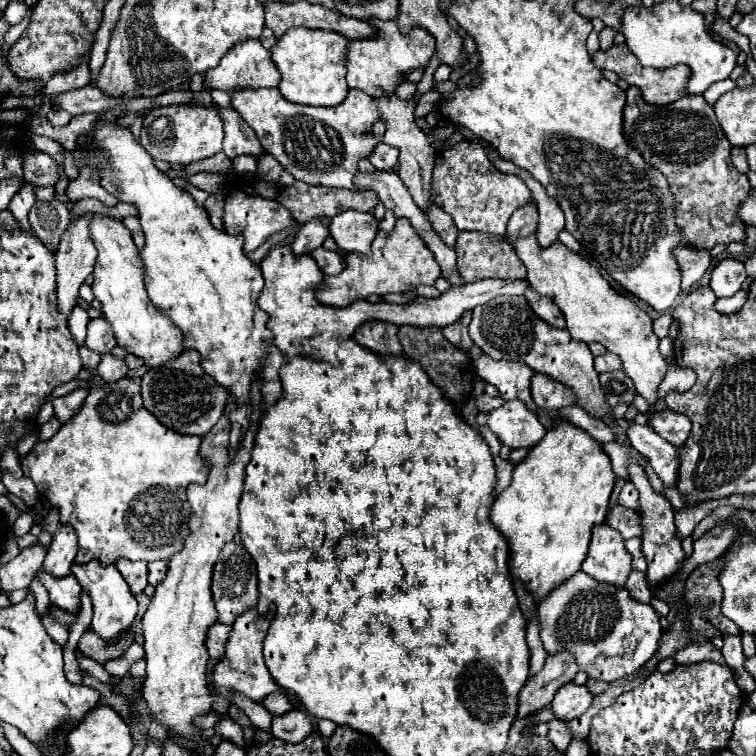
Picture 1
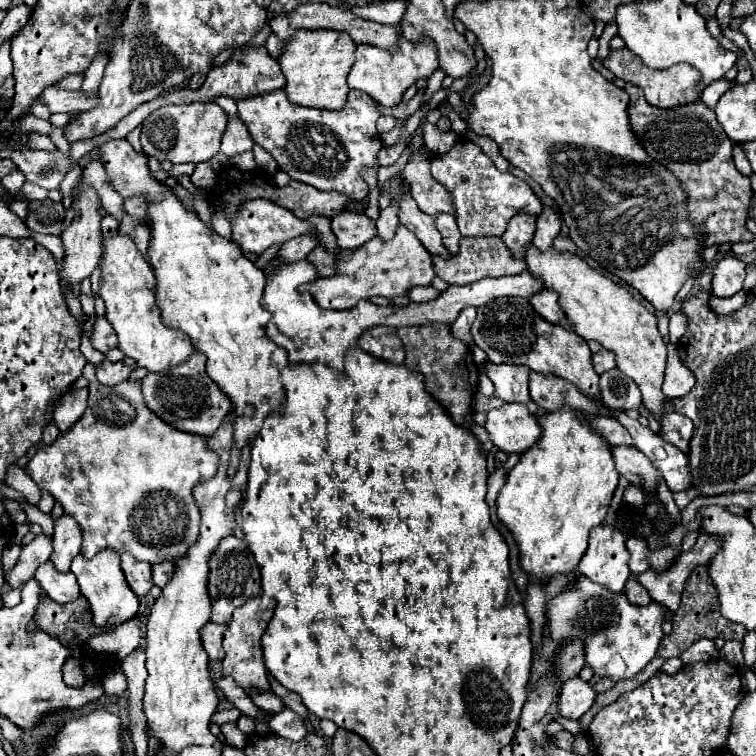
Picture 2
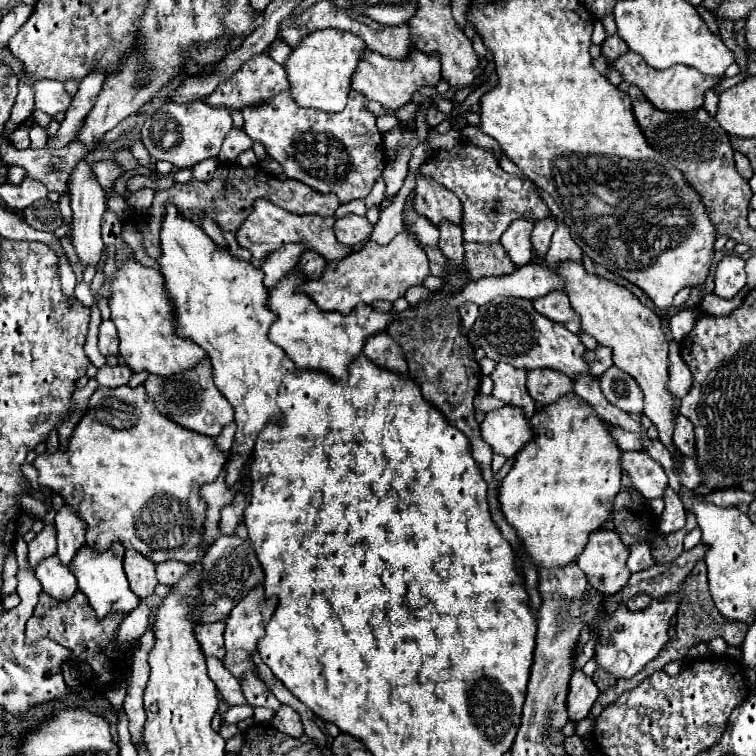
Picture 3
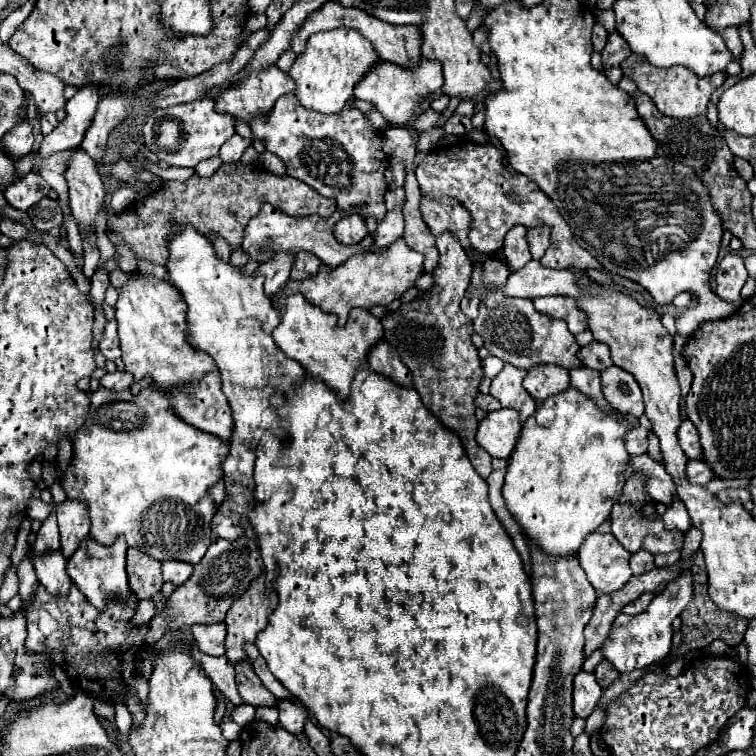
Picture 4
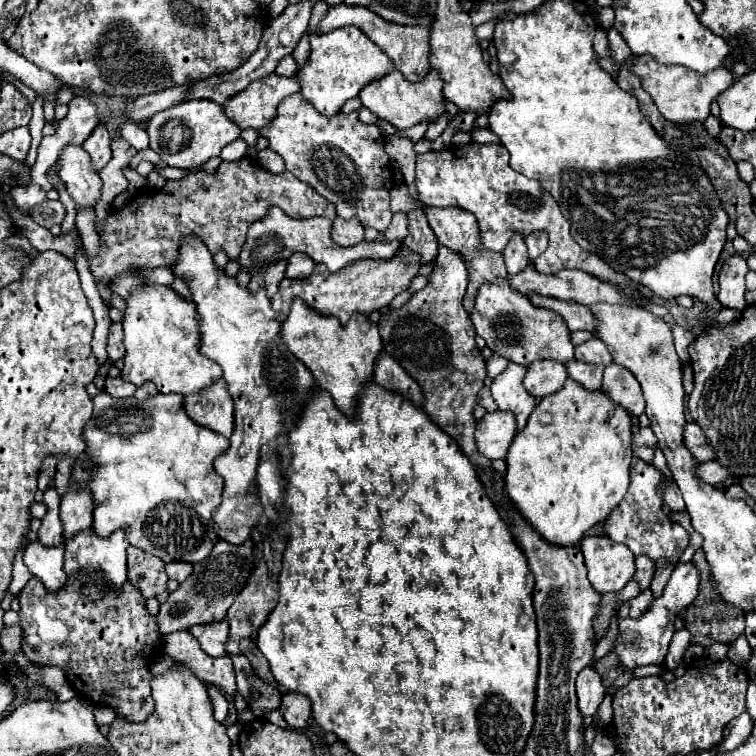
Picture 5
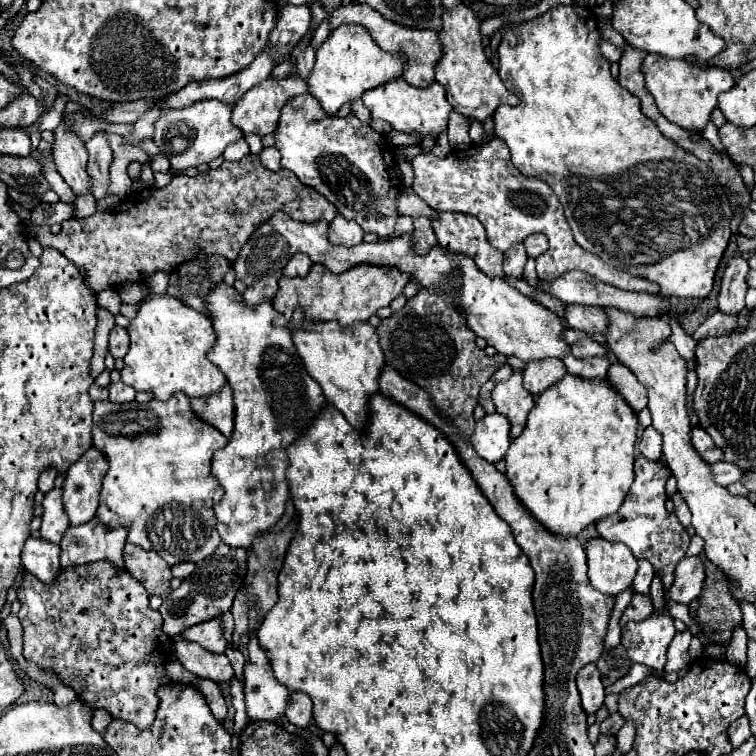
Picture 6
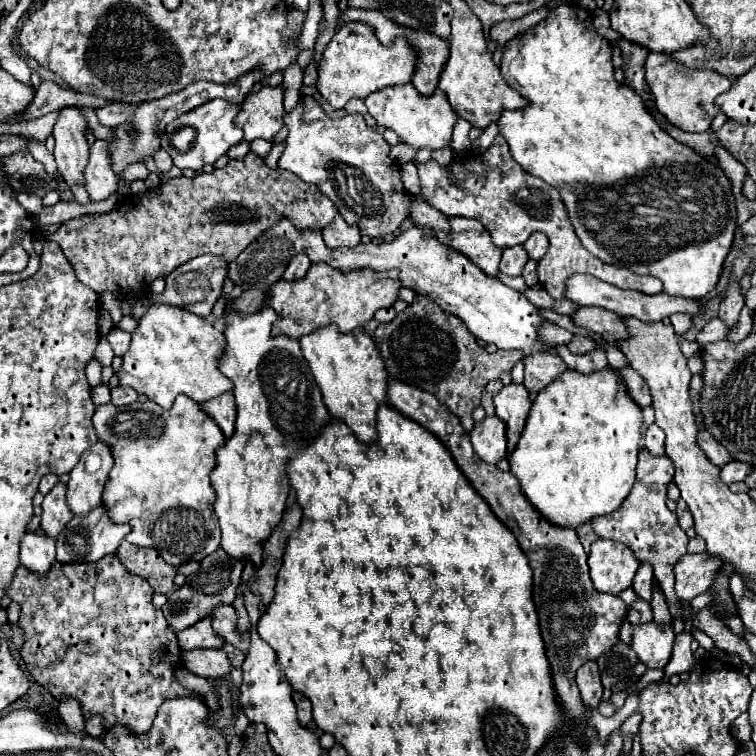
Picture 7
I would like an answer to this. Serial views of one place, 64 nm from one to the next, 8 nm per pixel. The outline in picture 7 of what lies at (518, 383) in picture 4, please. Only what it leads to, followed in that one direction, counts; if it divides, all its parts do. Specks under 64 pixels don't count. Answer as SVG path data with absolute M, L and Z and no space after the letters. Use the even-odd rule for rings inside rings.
M508 384L494 398L494 404L496 404L496 416L506 424L508 454L512 454L524 430L524 422L532 406L532 400L528 396L528 390L522 384Z

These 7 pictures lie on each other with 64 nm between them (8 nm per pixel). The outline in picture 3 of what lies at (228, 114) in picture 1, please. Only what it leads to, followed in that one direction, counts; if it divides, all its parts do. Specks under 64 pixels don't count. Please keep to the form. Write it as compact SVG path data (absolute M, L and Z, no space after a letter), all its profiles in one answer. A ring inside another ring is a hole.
M232 128L232 132L224 138L224 144L222 144L222 150L220 150L218 158L222 162L234 162L238 158L238 154L242 154L248 148L252 148L250 136L244 130Z

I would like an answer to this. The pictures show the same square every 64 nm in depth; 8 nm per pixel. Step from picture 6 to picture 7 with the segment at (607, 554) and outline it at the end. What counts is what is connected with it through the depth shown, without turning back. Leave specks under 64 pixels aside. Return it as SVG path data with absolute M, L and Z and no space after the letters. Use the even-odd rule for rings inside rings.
M598 538L590 548L588 566L598 592L620 594L632 586L640 562L624 544Z

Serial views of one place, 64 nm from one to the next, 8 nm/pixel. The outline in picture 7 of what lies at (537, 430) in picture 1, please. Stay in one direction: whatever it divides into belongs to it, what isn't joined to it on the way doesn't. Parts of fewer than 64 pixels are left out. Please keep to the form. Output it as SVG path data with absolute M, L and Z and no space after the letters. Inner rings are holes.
M498 416L484 418L482 422L476 422L470 440L474 446L474 452L484 460L486 464L496 464L506 456L506 436L504 436L504 422L498 420Z

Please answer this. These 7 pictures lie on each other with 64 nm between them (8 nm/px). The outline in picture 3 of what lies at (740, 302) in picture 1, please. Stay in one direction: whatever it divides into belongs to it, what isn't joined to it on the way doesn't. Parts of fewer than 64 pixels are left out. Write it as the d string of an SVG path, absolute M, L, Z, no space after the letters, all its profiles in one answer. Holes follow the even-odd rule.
M702 294L702 306L710 316L728 316L742 304L742 296L734 296L732 300L718 298L716 294Z

